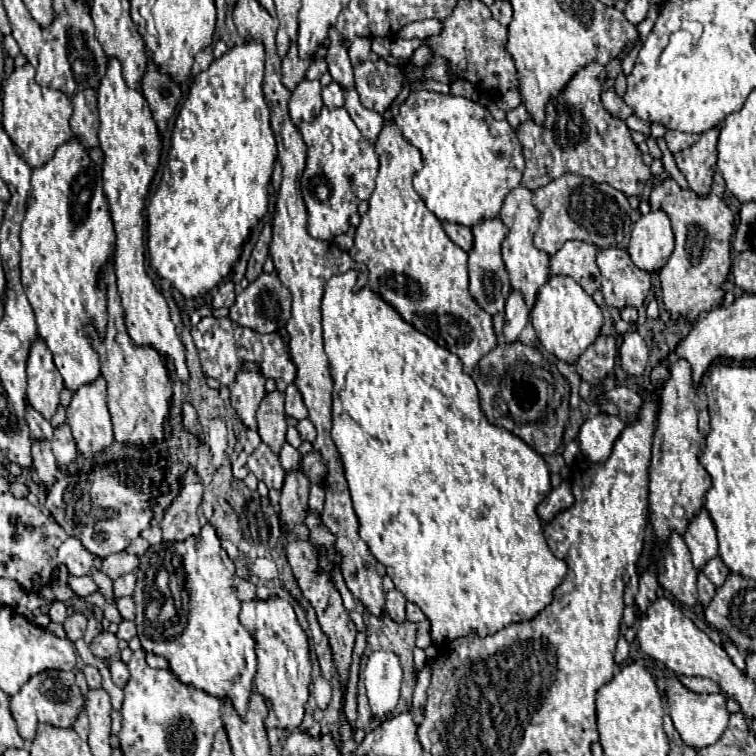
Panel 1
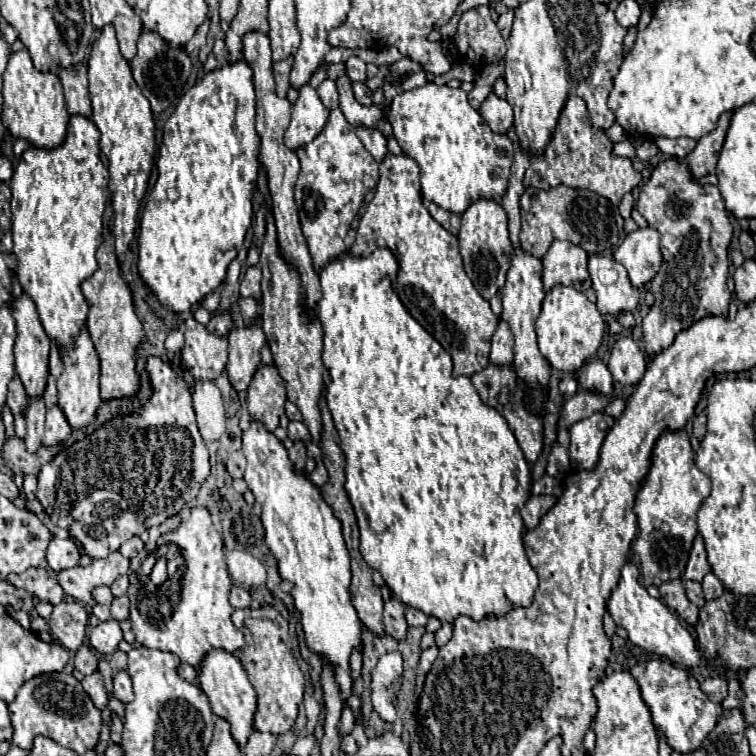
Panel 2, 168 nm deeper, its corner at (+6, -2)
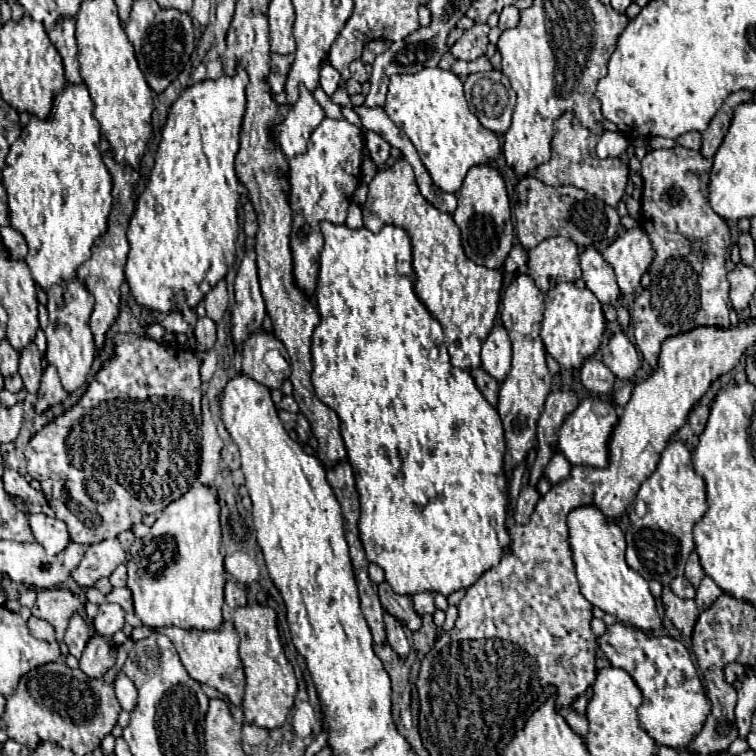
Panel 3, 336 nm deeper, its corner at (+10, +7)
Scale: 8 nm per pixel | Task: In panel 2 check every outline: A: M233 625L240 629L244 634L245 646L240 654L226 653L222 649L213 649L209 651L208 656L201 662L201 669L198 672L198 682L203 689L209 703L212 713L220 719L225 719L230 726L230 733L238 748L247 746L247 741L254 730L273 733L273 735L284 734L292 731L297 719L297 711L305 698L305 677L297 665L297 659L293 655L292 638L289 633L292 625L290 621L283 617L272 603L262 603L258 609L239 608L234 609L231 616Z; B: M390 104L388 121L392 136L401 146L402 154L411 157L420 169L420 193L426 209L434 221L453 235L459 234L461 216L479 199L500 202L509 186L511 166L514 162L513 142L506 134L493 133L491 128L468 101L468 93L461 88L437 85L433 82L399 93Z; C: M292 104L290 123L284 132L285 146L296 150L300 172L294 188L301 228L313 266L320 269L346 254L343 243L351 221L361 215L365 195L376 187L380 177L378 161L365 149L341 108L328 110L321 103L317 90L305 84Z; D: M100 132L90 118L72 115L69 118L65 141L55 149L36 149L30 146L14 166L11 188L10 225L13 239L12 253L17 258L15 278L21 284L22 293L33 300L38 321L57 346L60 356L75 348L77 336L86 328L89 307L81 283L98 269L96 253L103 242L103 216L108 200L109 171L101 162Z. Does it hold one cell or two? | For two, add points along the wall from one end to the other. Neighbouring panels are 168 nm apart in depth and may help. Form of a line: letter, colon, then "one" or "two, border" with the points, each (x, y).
A: two, border (239, 655), (239, 662), (256, 693), (256, 710), (252, 723), (254, 729)
B: two, border (424, 201), (429, 200), (460, 216)
C: two, border (330, 110), (321, 130), (311, 140), (295, 149)
D: one

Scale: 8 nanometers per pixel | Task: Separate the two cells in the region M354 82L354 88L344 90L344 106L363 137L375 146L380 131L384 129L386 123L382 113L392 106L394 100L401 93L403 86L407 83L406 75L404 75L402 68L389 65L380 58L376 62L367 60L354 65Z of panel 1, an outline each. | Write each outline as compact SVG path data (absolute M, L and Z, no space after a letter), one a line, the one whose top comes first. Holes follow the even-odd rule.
M380 58L376 62L367 60L364 63L354 65L354 82L354 88L365 108L382 114L392 106L407 80L402 68L389 65L384 59Z
M355 88L344 90L344 106L359 131L361 131L361 134L363 134L363 137L365 137L371 145L375 146L380 131L384 129L384 124L386 123L383 115L376 113L376 111L366 109L361 103Z

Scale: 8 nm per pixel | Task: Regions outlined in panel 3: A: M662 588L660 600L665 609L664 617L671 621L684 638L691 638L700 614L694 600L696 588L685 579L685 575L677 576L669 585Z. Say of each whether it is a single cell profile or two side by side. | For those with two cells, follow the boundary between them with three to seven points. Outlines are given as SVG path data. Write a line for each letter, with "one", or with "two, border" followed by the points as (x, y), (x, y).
A: two, border (669, 585), (668, 588), (674, 594), (693, 599)

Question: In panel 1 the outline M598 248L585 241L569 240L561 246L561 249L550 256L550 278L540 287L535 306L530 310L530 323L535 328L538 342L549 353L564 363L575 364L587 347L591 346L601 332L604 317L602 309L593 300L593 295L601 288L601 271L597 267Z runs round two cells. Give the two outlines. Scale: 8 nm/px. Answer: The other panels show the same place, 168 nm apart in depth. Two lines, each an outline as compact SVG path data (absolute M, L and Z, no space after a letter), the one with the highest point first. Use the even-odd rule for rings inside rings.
M569 240L550 256L550 276L572 277L581 288L593 295L601 288L601 271L597 267L598 248L585 241Z
M550 276L540 287L535 306L530 310L530 323L535 328L538 342L549 353L564 363L575 364L587 347L591 346L601 332L604 317L602 309L585 293L572 277Z

